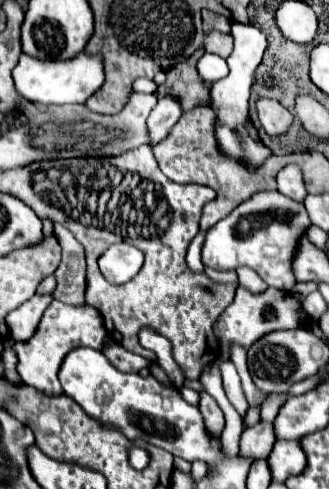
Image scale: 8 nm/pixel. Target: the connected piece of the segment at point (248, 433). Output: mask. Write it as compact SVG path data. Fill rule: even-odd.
M258 422L256 426L250 426L242 432L240 438L240 456L252 458L252 460L266 460L276 438L272 432L272 424Z

